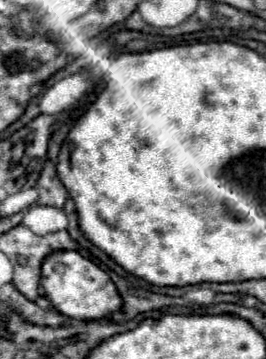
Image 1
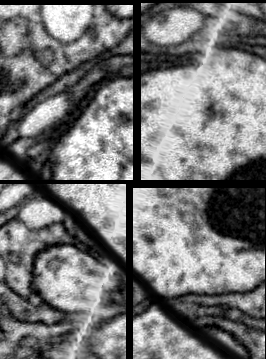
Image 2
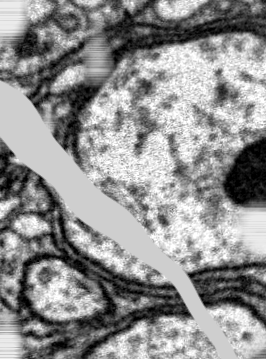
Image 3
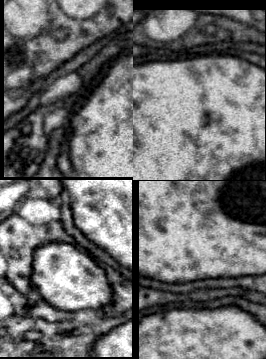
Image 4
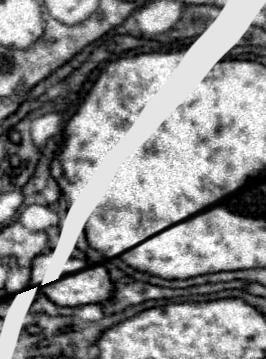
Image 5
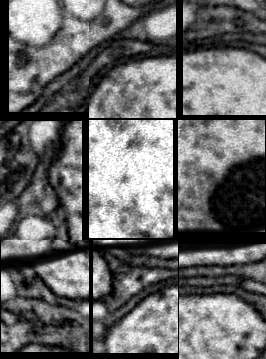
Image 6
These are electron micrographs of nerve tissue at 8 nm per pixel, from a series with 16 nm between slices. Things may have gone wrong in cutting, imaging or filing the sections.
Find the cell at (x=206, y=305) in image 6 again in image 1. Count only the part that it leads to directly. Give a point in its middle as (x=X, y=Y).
(x=176, y=351)

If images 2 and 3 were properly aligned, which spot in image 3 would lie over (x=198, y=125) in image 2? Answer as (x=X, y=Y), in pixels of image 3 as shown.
(x=210, y=103)

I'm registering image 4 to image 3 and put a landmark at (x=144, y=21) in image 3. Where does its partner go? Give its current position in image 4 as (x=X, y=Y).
(x=134, y=40)

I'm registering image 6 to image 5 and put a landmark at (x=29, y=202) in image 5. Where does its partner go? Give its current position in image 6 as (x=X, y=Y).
(x=25, y=213)

